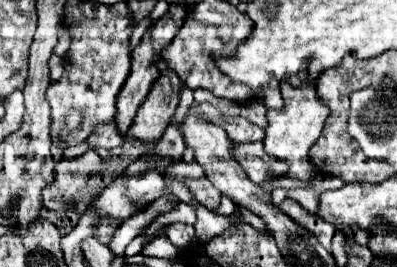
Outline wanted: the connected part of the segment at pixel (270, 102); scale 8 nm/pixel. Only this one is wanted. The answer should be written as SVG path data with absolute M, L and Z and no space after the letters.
M272 80L272 82L264 88L262 102L264 102L268 108L282 108L282 96L280 96L278 86L280 86L278 80Z

